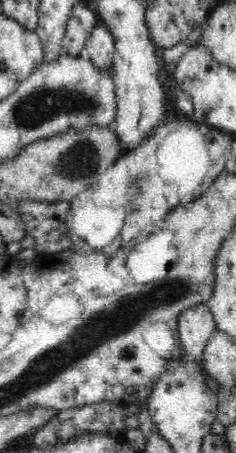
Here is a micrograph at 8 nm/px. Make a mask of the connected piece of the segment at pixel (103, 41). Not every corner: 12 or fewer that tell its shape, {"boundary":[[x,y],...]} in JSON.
{"boundary":[[99,22],[84,51],[98,70],[113,66],[115,42]]}

